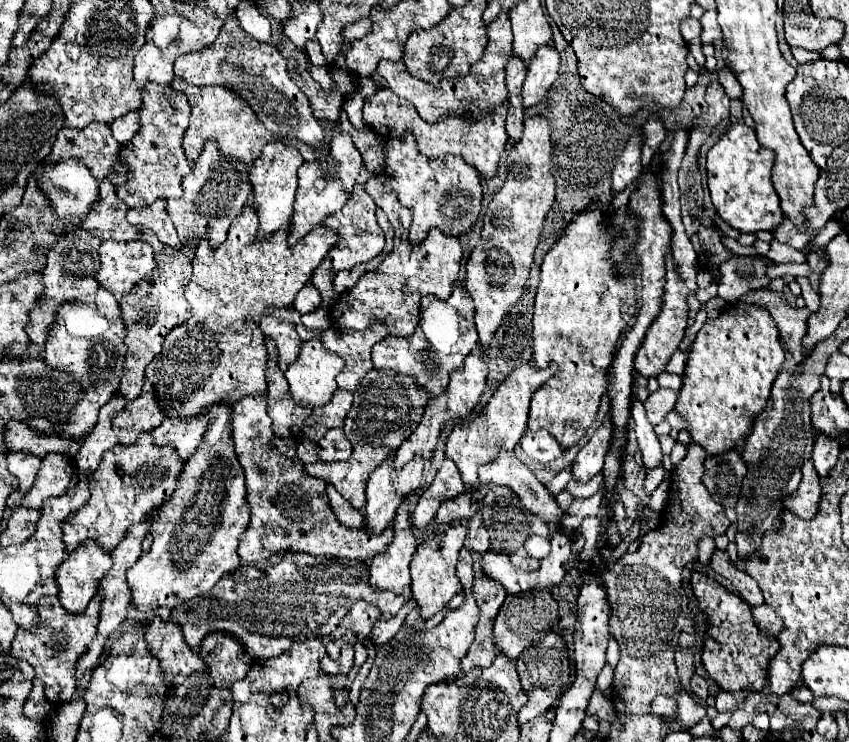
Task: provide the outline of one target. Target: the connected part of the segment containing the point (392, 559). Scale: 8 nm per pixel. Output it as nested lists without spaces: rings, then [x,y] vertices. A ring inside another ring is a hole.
[[[406,505],[398,507],[392,521],[392,543],[384,553],[378,553],[370,559],[370,585],[374,589],[392,591],[404,595],[410,587],[408,565],[416,551],[416,537],[410,525],[410,509]]]

